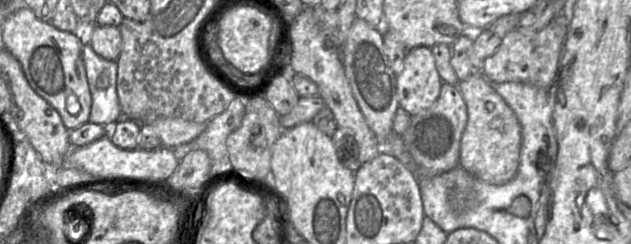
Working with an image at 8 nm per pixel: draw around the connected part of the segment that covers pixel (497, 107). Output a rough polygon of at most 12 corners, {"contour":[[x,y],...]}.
{"contour":[[482,71],[461,81],[459,166],[508,183],[522,143],[515,113]]}

